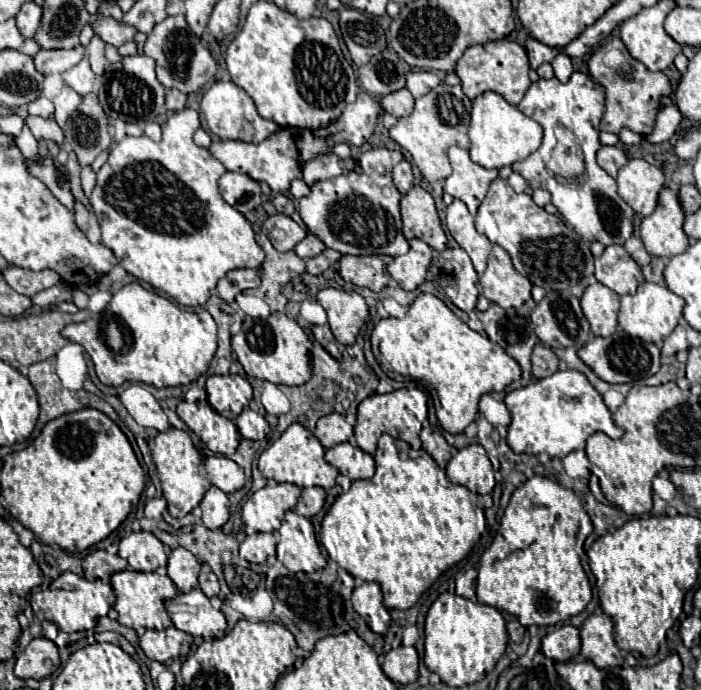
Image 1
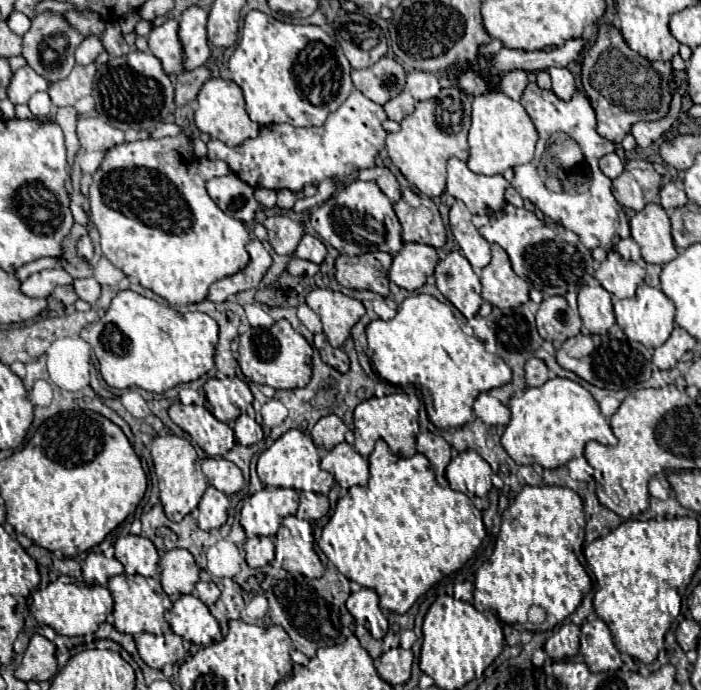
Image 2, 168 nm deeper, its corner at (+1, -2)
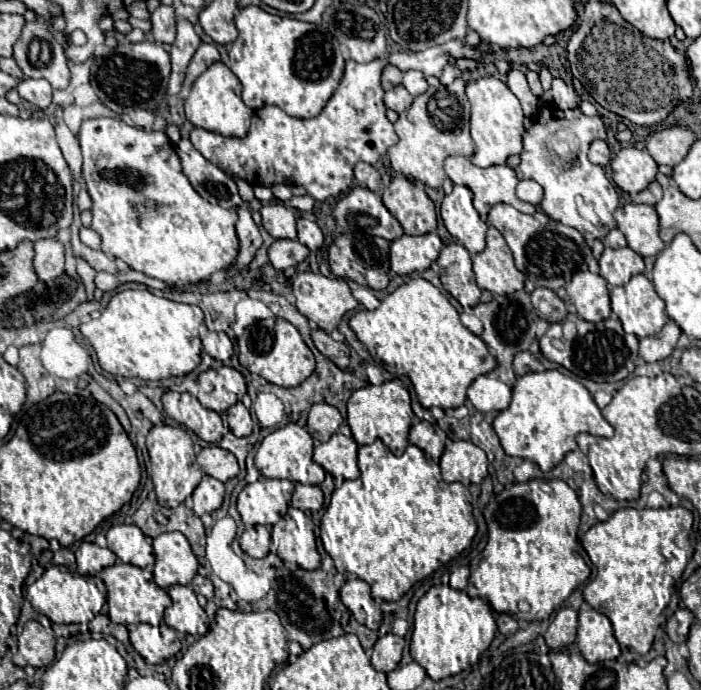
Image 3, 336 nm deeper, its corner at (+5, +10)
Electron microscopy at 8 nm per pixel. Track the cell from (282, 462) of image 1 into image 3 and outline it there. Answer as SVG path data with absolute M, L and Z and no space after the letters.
M290 422L284 428L270 432L262 440L254 462L264 478L286 478L286 480L300 482L300 484L322 484L326 472L320 464L314 462L312 450L314 450L314 446L312 446L312 436L308 434L308 430Z

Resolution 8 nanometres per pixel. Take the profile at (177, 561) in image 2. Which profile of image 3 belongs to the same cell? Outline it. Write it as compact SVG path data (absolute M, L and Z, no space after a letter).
M166 532L154 538L154 582L160 588L170 588L174 584L190 584L196 570L198 560L192 554L192 548L184 534Z

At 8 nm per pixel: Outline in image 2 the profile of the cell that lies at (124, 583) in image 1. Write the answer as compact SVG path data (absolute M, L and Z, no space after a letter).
M118 574L108 580L108 590L114 596L114 628L122 634L150 634L166 633L169 625L165 620L165 614L172 608L172 600L168 594L162 590L160 580L156 578L144 578L144 576L128 576L128 574Z

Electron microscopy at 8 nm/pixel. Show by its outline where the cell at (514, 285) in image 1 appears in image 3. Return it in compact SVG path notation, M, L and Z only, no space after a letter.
M488 228L486 248L474 256L474 276L482 290L512 294L524 288L524 276L514 266L512 252L496 228Z

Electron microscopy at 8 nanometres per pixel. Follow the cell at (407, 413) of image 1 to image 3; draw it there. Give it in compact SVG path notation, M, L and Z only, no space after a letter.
M398 378L396 380L388 380L380 386L364 386L360 390L356 390L350 400L348 400L348 426L352 430L354 440L362 446L362 444L372 444L376 440L376 436L396 454L400 456L408 442L408 430L412 424L412 416L414 412L411 408L411 398L408 390L403 382Z

